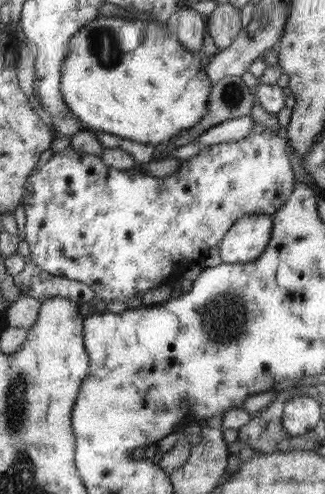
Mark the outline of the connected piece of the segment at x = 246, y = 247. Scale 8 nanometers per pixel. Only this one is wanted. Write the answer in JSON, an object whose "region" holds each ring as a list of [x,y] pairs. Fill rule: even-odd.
{"region":[[[265,214],[238,220],[221,240],[221,260],[227,264],[256,261],[268,248],[273,222],[273,218]]]}

